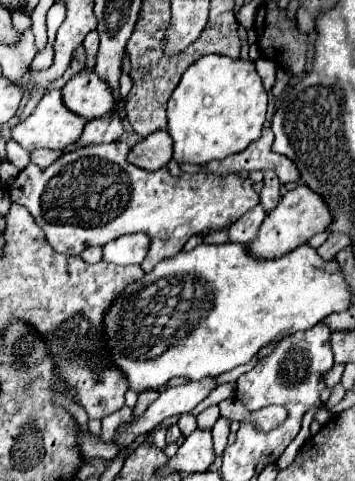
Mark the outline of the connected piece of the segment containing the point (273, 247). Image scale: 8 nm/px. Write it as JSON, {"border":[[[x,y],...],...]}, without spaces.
{"border":[[[300,183],[280,199],[280,205],[272,213],[266,215],[256,241],[250,243],[248,249],[252,255],[262,259],[282,257],[288,251],[296,249],[298,245],[308,243],[316,233],[328,231],[328,227],[332,225],[332,219],[334,219],[332,211],[328,209],[328,205],[324,205],[324,199],[316,195],[312,189],[308,189],[308,185]]]}

